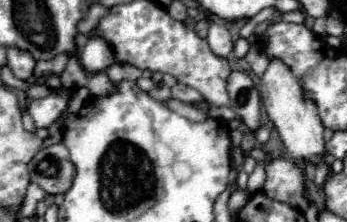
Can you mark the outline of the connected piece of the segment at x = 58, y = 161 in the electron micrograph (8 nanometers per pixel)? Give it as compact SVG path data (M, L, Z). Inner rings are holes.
M58 143L38 151L28 165L28 173L32 183L38 183L50 195L56 195L66 193L72 187L76 169L70 161L68 149Z

